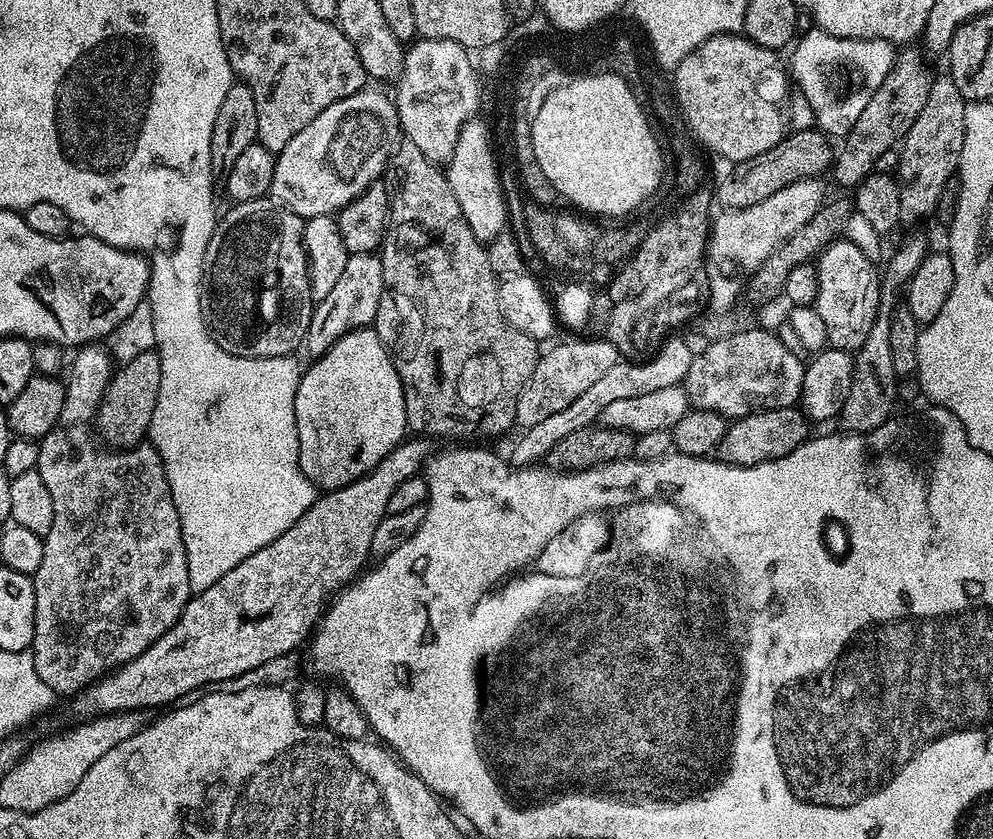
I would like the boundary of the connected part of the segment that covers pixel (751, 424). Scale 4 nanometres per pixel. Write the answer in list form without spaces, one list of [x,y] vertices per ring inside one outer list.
[[[799,407],[767,408],[761,412],[751,412],[749,416],[733,419],[729,423],[722,442],[717,446],[715,455],[725,464],[738,466],[758,466],[790,454],[797,446],[809,439],[810,421]]]

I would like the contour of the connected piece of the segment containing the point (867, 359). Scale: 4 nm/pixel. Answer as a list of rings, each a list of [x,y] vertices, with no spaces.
[[[908,236],[900,244],[900,249],[887,257],[888,265],[882,268],[880,278],[880,315],[874,326],[870,326],[870,334],[866,334],[866,342],[857,348],[852,365],[854,374],[850,382],[850,394],[846,394],[846,402],[838,417],[839,423],[850,432],[869,432],[882,426],[893,415],[892,407],[896,404],[896,383],[898,377],[894,370],[894,361],[890,354],[890,322],[891,314],[901,303],[902,293],[907,289],[910,278],[930,251],[928,240],[924,236]]]

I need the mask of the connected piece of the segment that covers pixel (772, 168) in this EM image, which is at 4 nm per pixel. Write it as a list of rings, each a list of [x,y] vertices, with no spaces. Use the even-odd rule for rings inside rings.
[[[813,126],[800,131],[789,131],[778,146],[766,150],[766,154],[754,154],[754,158],[733,163],[724,181],[719,181],[714,196],[721,209],[749,208],[754,202],[762,202],[770,198],[770,194],[778,194],[782,186],[790,186],[790,182],[803,180],[805,176],[823,177],[824,171],[831,169],[834,164],[833,141]]]

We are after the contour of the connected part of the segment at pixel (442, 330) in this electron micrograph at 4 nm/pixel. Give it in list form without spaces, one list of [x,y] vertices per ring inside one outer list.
[[[454,190],[448,191],[448,222],[444,224],[448,226],[448,242],[442,240],[440,244],[432,244],[432,240],[424,240],[422,246],[410,244],[406,260],[392,260],[396,258],[392,254],[392,246],[379,249],[379,258],[386,258],[386,278],[392,274],[408,274],[408,288],[414,292],[410,300],[414,300],[414,306],[406,306],[406,314],[402,316],[395,316],[391,310],[385,316],[376,316],[376,337],[388,349],[404,387],[406,422],[413,433],[428,438],[500,436],[517,423],[520,407],[518,394],[522,394],[522,386],[526,386],[530,374],[534,374],[538,344],[522,334],[522,330],[514,330],[514,326],[506,322],[498,306],[498,276],[491,270],[487,247],[474,238],[474,230],[470,230],[466,223],[462,206],[458,206],[458,198],[454,198]]]

